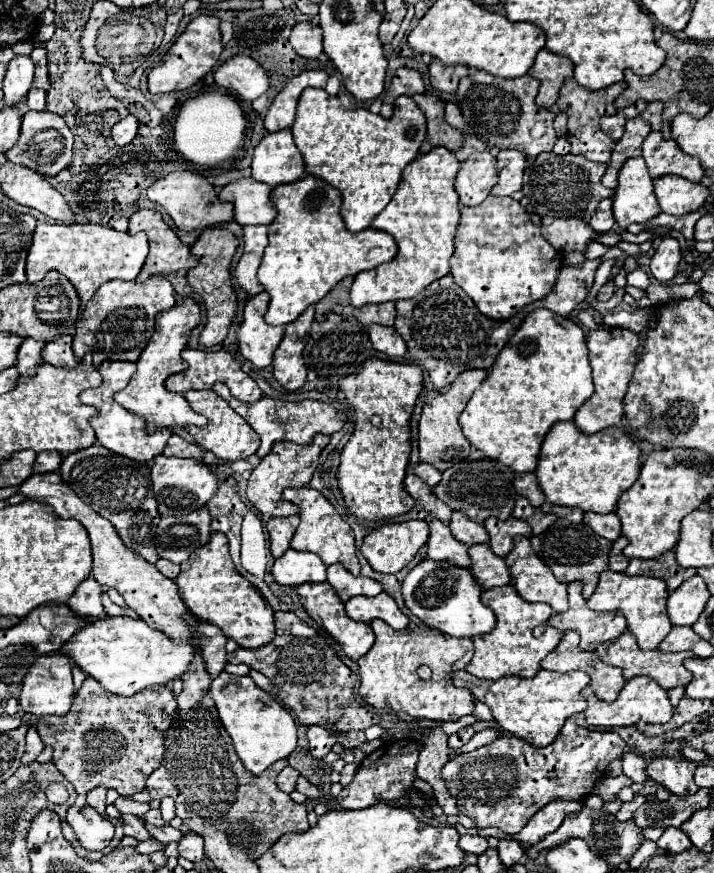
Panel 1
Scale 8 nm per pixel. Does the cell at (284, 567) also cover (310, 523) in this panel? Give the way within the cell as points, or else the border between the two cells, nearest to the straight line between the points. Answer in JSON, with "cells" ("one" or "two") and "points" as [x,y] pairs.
{"cells":"two","points":[[290,547],[296,551],[314,552],[321,560],[323,560],[323,562],[326,564],[326,567]]}

